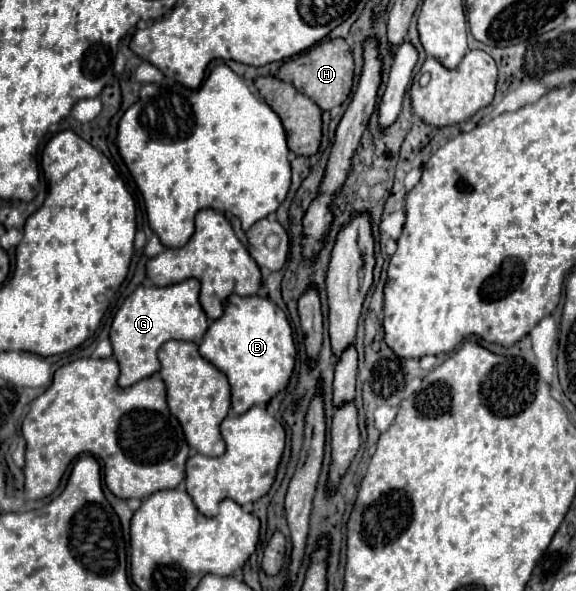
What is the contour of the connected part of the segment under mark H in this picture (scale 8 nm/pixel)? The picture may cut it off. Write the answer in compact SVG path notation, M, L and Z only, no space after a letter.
M331 39L331 41L321 41L319 45L311 47L307 53L301 53L299 57L293 57L285 61L277 73L277 77L285 83L291 83L299 93L307 95L313 99L319 109L329 111L341 103L351 93L353 85L353 55L345 39Z

